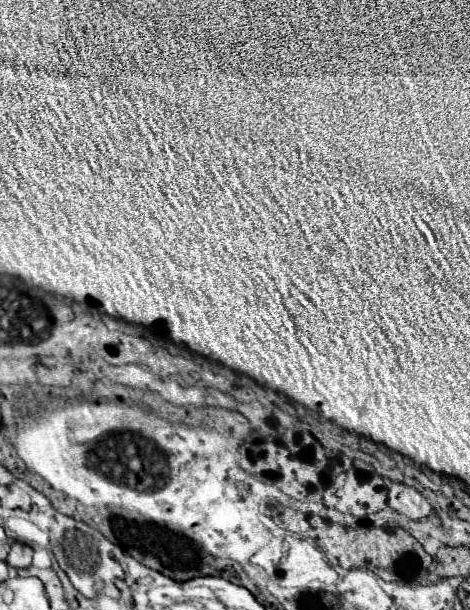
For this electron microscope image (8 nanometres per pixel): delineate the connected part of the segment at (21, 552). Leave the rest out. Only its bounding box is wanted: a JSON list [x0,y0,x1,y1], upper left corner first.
[6,543,32,569]

